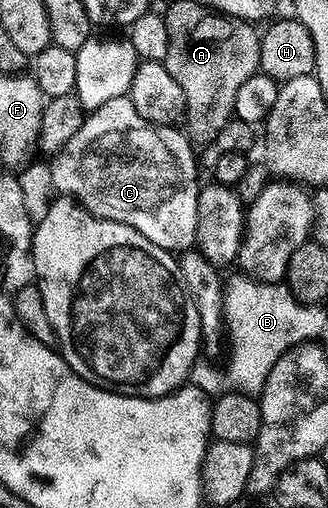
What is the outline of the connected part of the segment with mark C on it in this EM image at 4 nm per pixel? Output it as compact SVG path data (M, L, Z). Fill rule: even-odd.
M126 96L106 100L85 117L83 124L49 165L53 187L94 215L134 228L158 248L173 252L191 251L197 245L196 221L201 183L196 182L196 158L187 133L172 128L165 132L138 116L138 108Z

